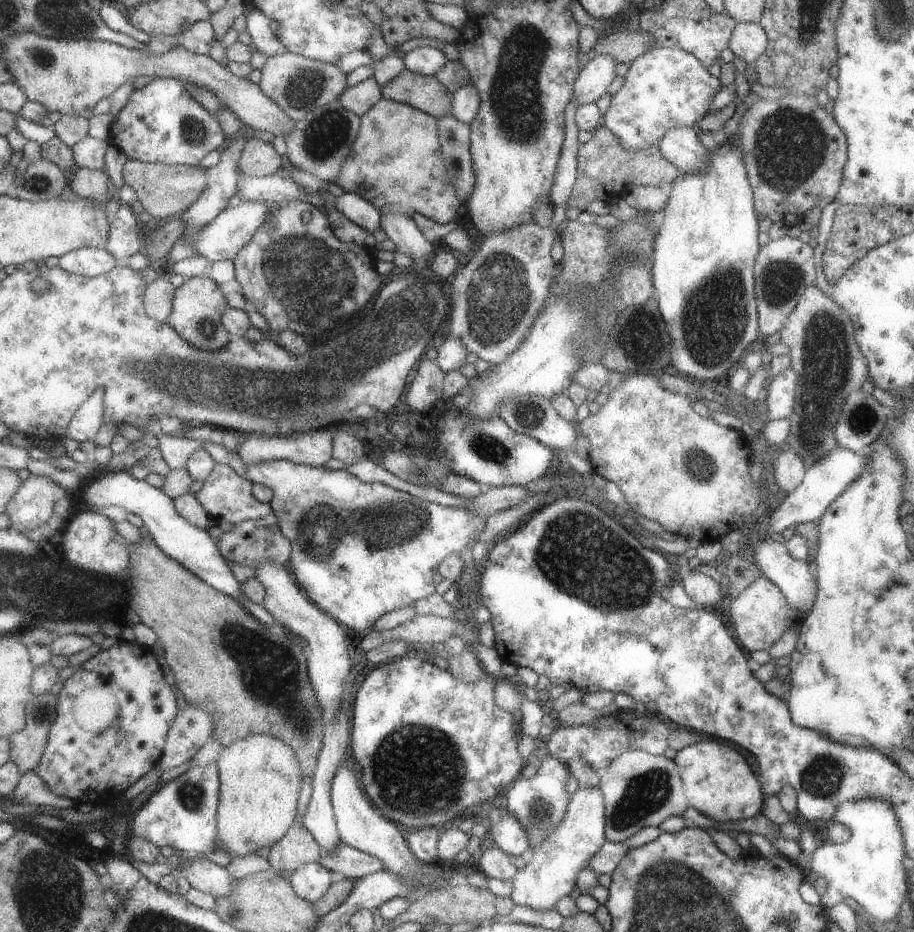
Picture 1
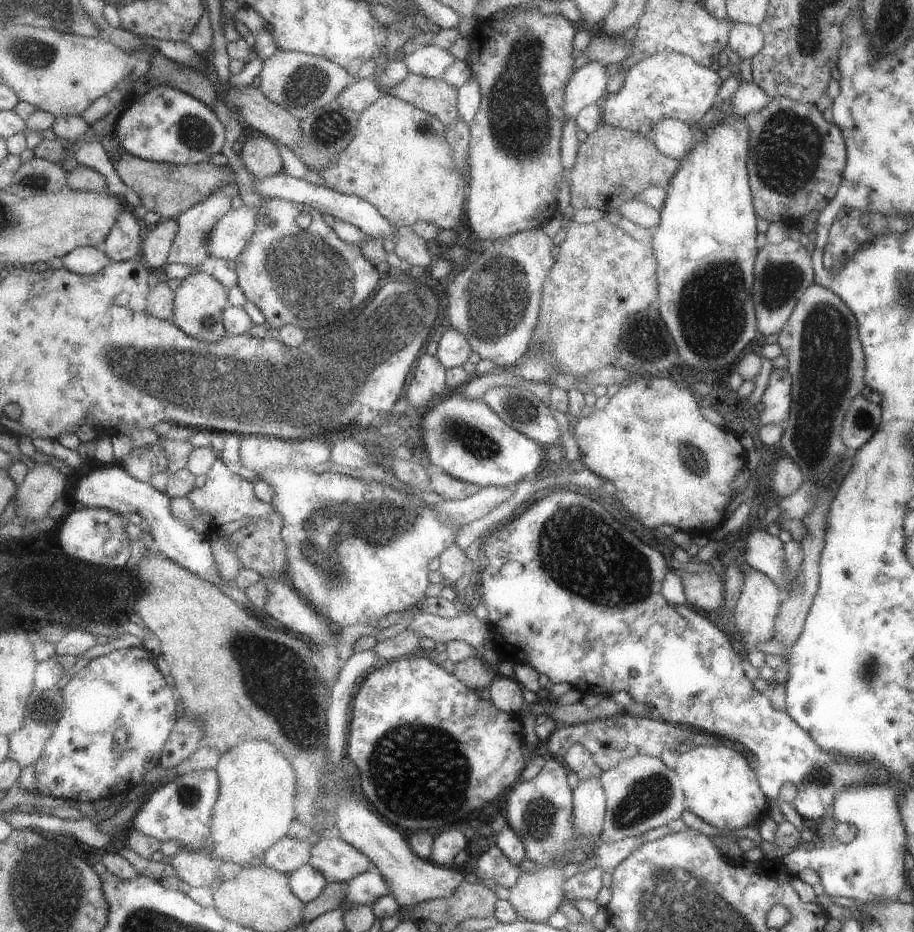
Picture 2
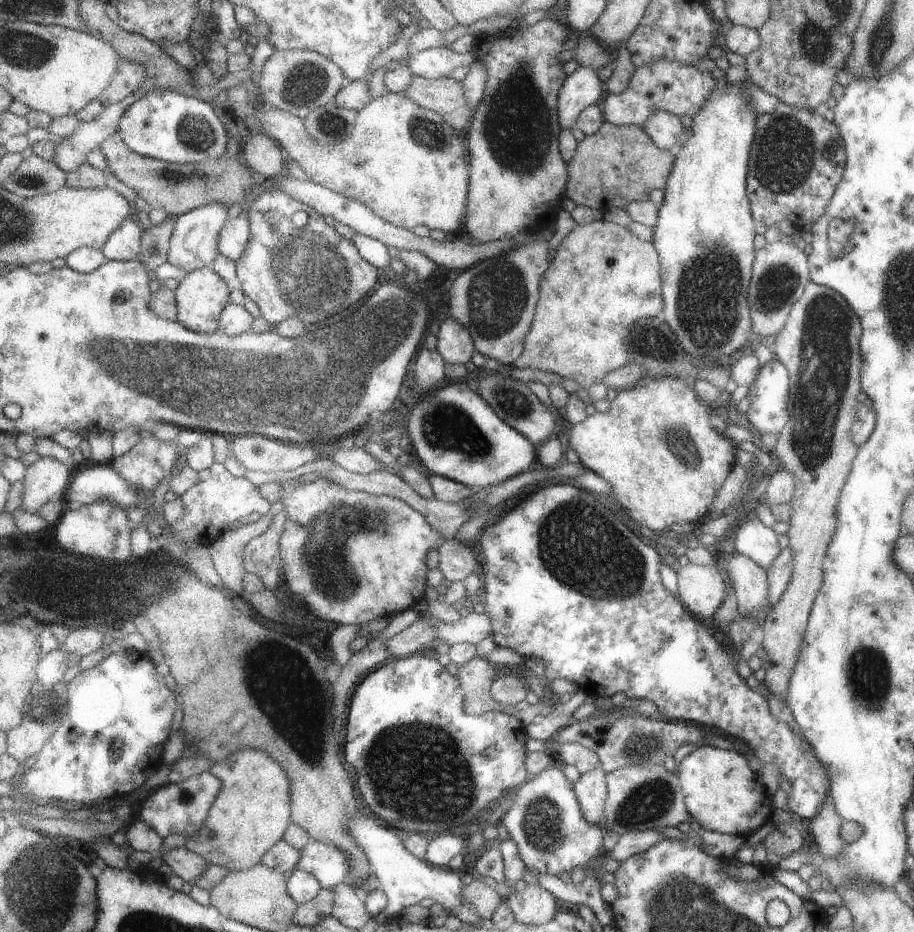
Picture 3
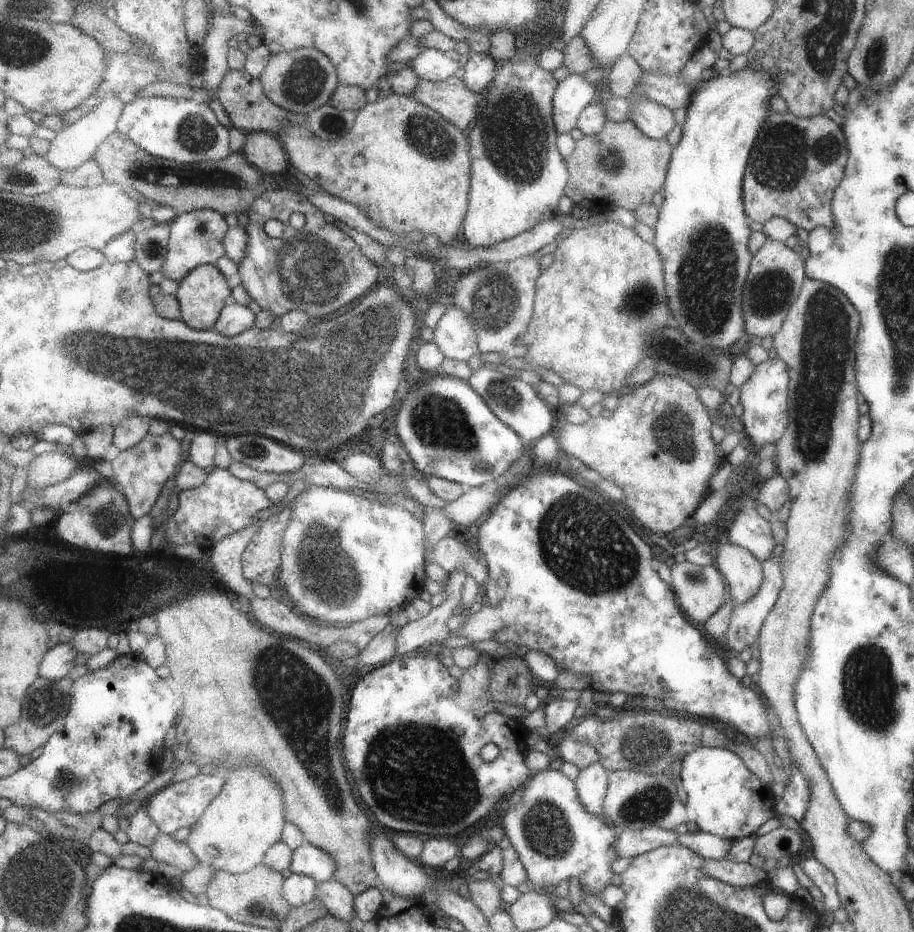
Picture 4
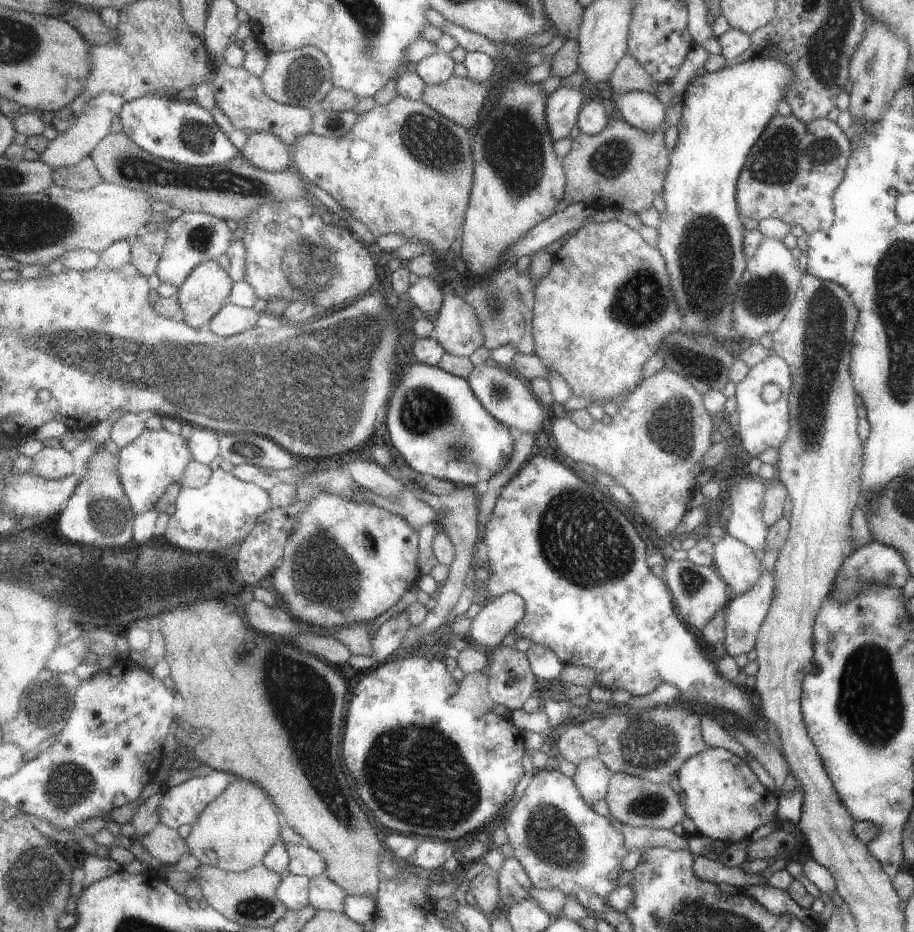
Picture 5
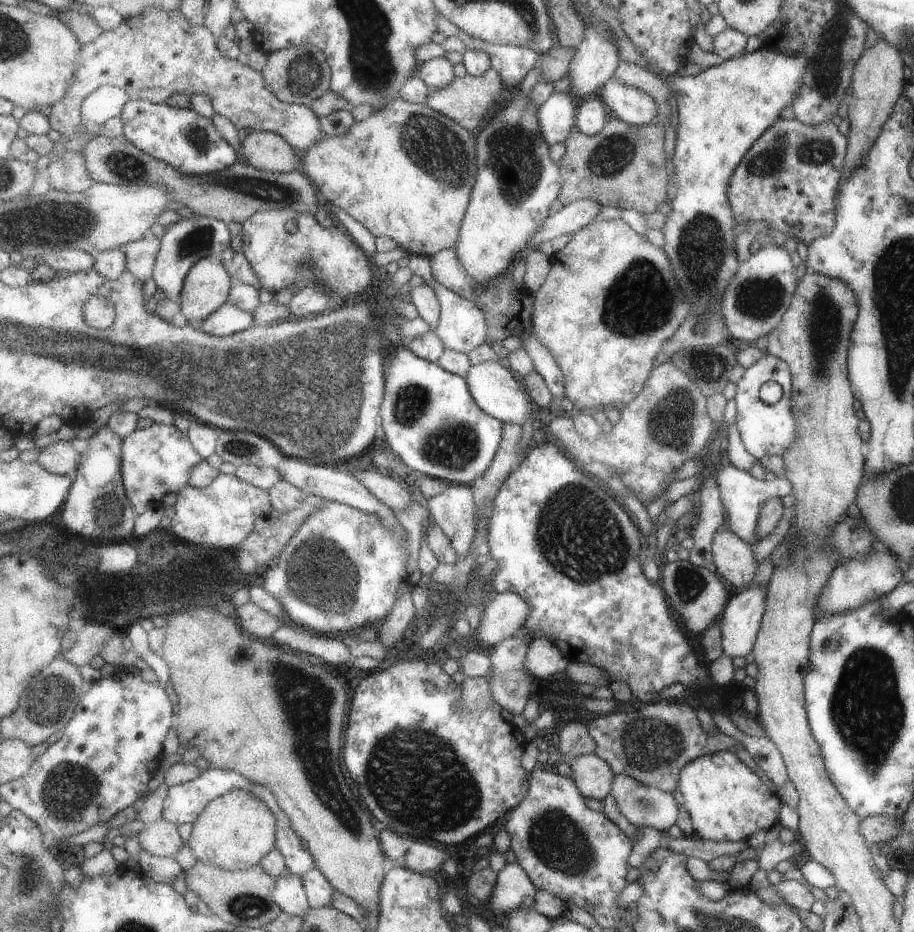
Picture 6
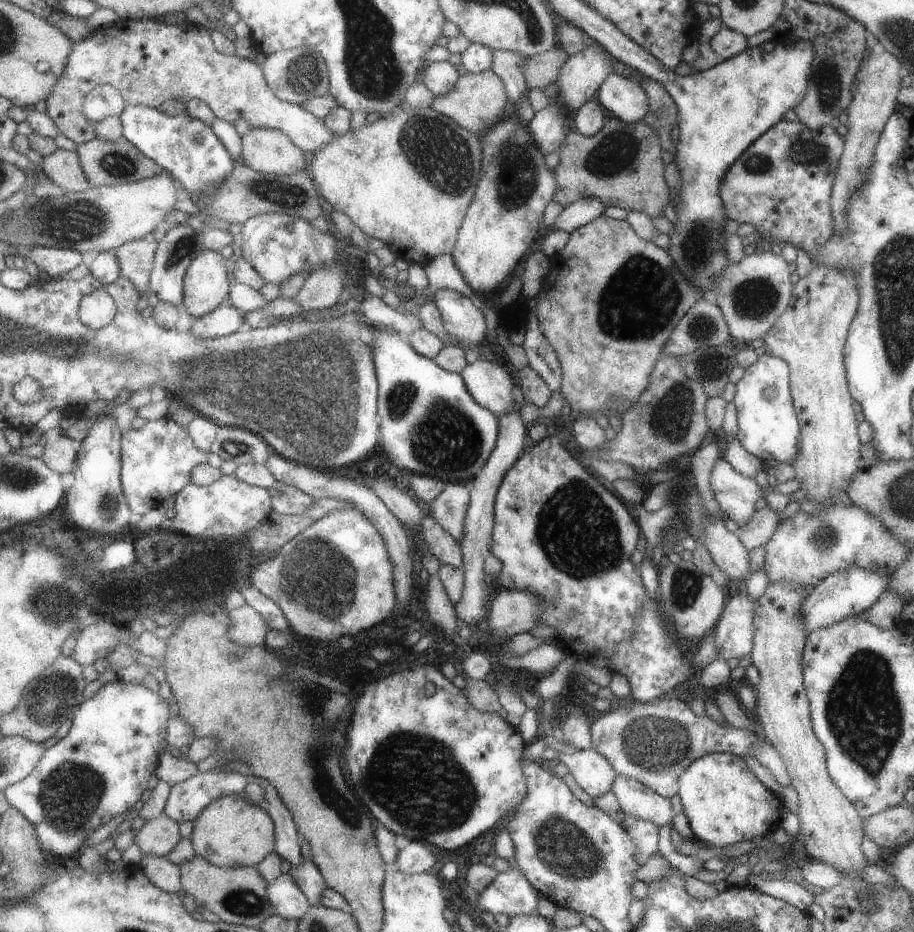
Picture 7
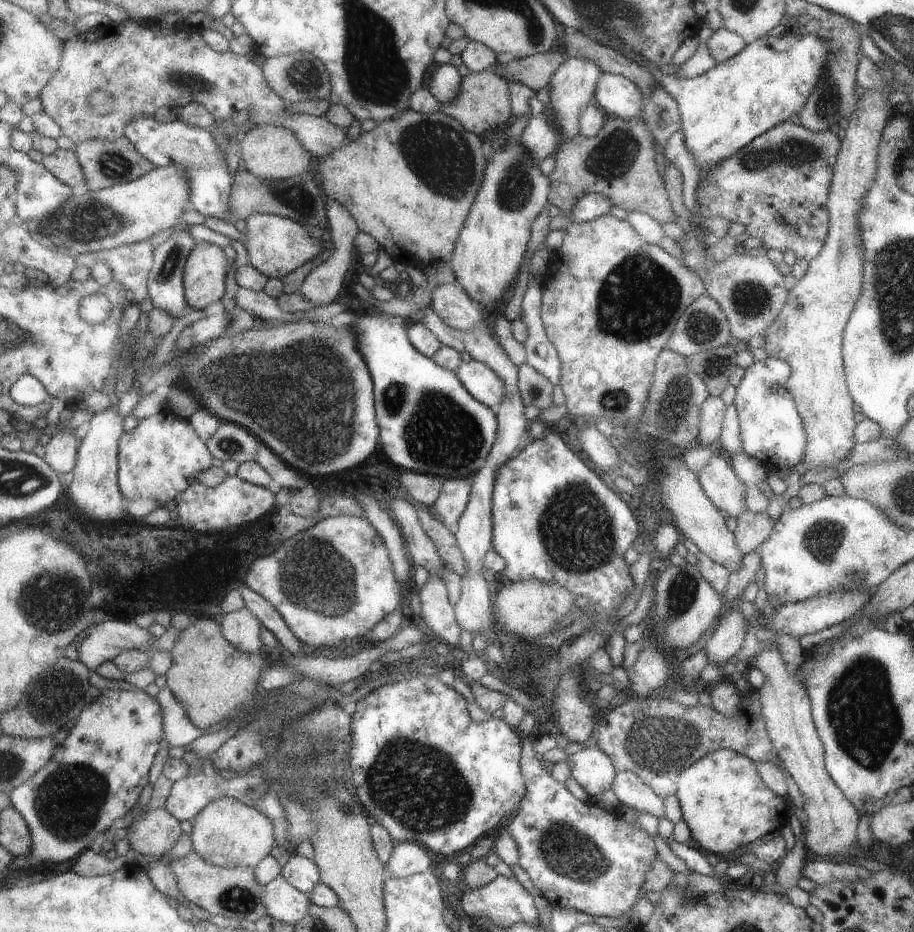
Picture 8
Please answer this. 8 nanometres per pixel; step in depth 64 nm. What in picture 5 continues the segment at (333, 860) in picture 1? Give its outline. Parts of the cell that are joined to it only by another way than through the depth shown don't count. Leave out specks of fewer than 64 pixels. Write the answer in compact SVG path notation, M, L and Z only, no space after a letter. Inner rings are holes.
M287 843L289 850L289 868L287 873L293 875L304 875L315 878L315 876L327 876L327 864L317 850L301 843L300 845Z

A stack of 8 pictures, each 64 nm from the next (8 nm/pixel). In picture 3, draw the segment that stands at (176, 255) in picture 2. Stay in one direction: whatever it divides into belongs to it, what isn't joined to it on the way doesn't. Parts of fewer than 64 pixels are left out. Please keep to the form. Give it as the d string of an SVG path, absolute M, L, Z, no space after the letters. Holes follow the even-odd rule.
M211 202L183 214L182 217L177 217L175 232L168 252L168 262L184 271L185 274L208 267L215 258L221 255L217 242L219 242L221 228L231 213L225 204Z

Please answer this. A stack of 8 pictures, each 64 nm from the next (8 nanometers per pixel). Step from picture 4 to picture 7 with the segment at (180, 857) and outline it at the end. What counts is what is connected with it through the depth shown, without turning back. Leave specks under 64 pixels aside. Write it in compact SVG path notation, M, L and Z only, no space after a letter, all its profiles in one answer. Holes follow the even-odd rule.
M164 812L136 828L137 844L145 855L164 857L169 854L181 840L179 823L169 818Z

